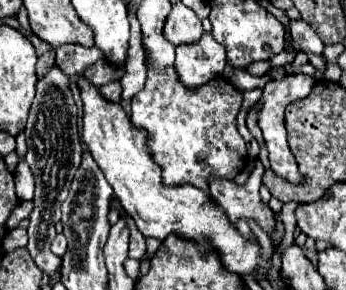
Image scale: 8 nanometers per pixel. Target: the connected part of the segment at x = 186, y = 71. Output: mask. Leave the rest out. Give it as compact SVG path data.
M203 34L199 44L177 46L175 70L185 88L199 88L223 74L225 52L211 34Z

